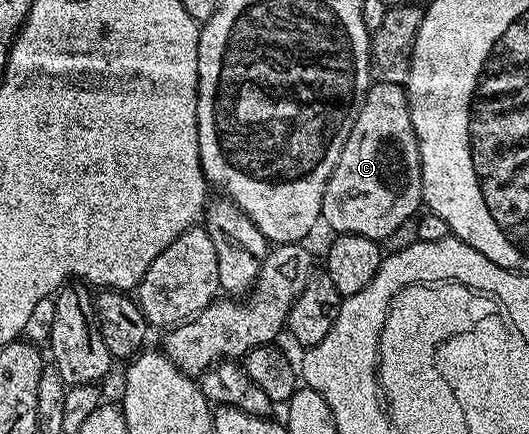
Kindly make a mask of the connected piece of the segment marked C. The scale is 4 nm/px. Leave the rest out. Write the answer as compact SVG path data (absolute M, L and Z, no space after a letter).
M375 82L367 90L337 168L325 184L322 221L336 235L356 234L384 240L407 221L410 223L423 205L423 166L419 162L419 138L413 128L407 91L397 84Z

